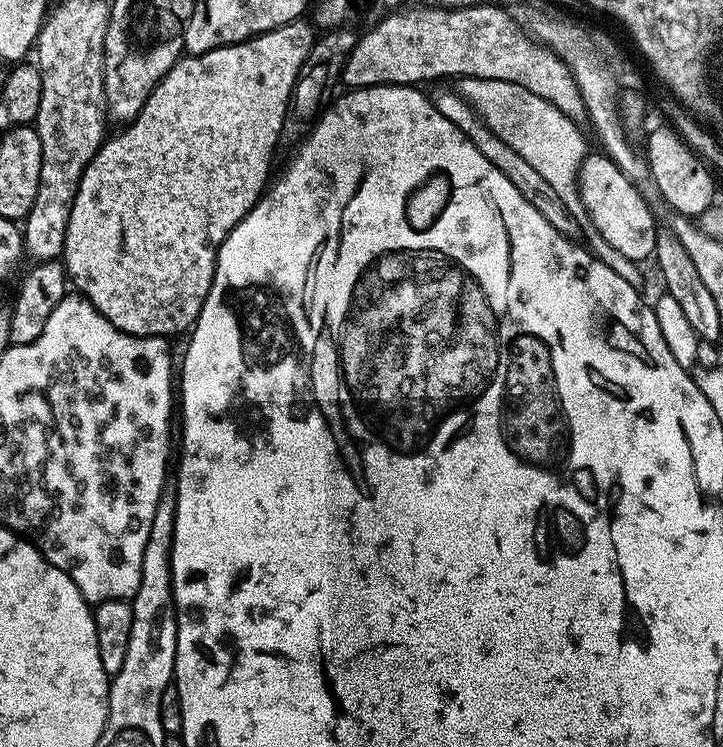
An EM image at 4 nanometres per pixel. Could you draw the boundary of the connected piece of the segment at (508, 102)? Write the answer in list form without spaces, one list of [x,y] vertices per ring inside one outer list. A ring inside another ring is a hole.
[[[466,76],[459,84],[459,95],[471,104],[485,126],[498,139],[506,142],[506,146],[513,148],[529,166],[534,166],[534,170],[538,170],[538,174],[546,178],[546,182],[557,191],[568,208],[579,209],[580,184],[576,178],[585,156],[590,151],[590,145],[580,133],[581,125],[562,114],[558,106],[546,102],[546,98],[538,98],[538,94],[530,94],[530,90],[514,82]]]

